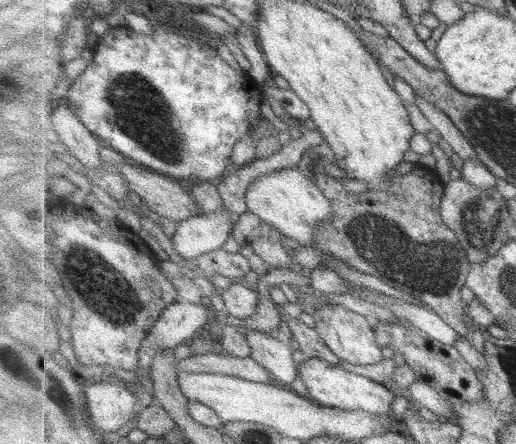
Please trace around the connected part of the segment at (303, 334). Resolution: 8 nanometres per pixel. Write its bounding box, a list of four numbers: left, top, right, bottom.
[280,314,343,366]

